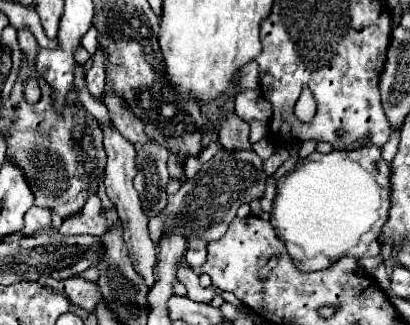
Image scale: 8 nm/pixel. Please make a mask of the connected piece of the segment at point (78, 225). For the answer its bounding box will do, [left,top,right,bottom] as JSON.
[41,195,119,235]

